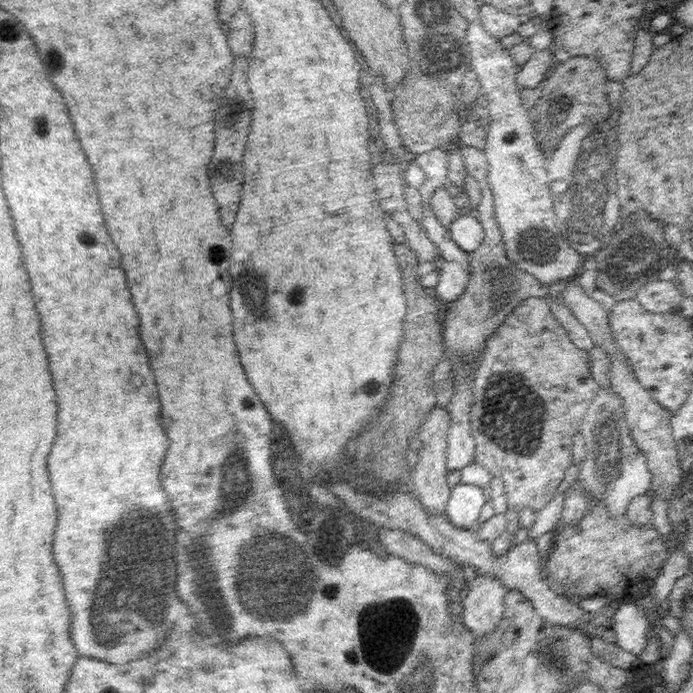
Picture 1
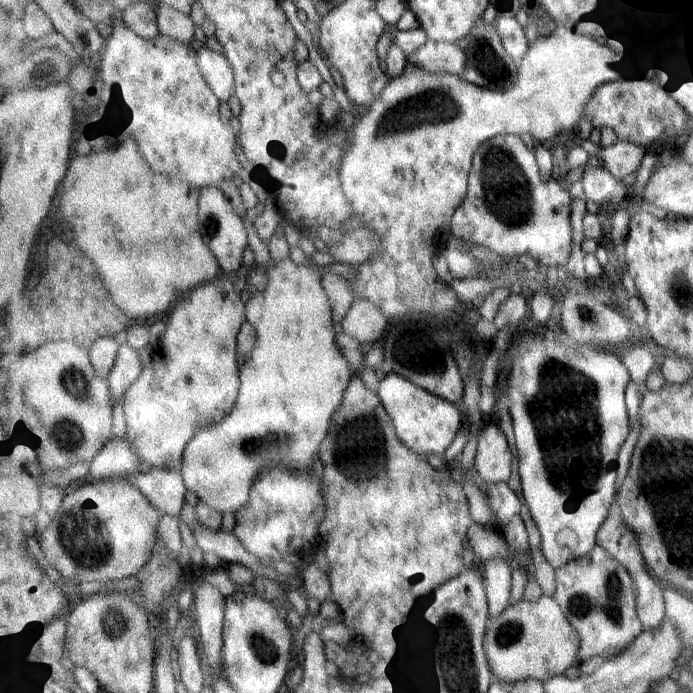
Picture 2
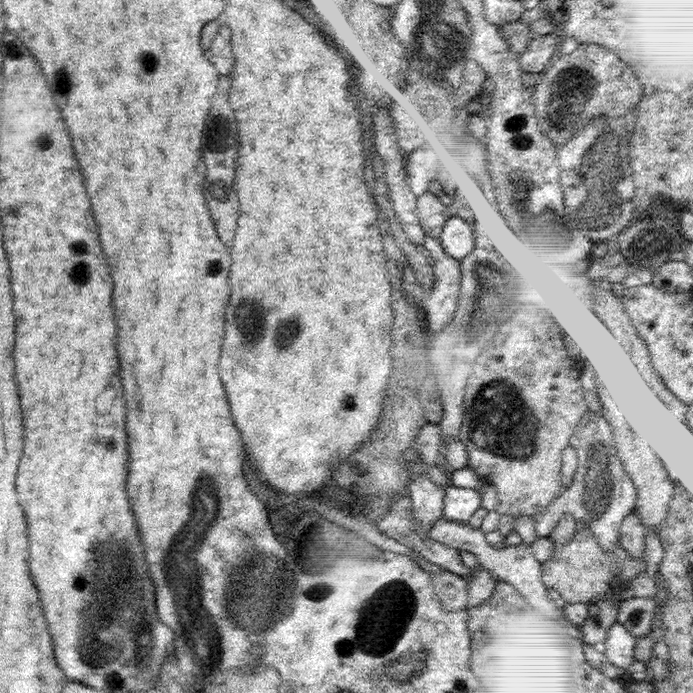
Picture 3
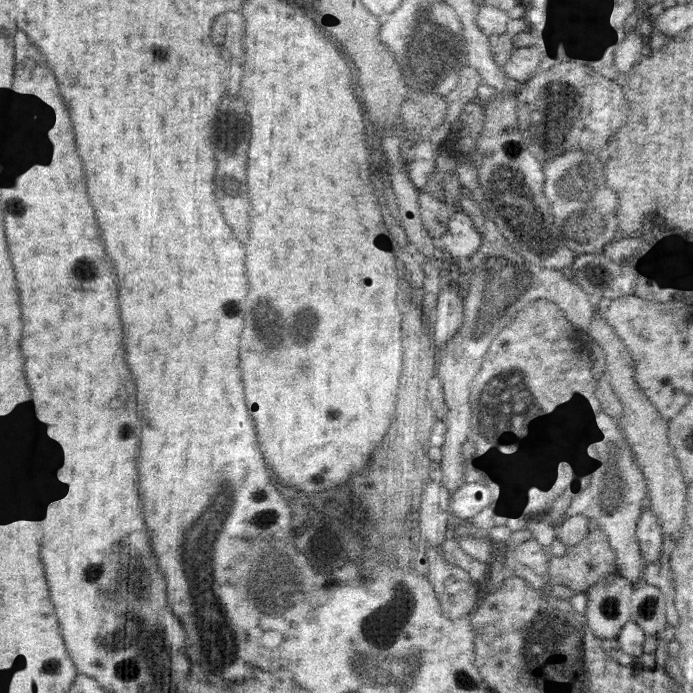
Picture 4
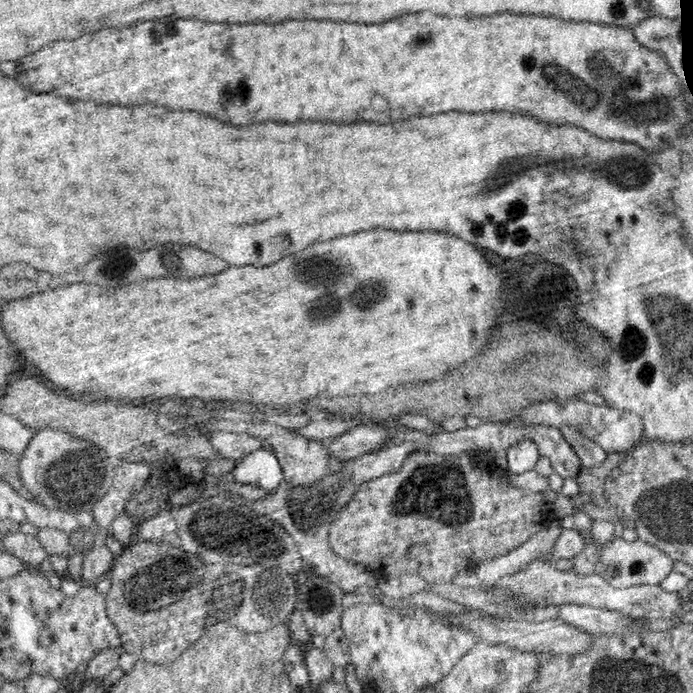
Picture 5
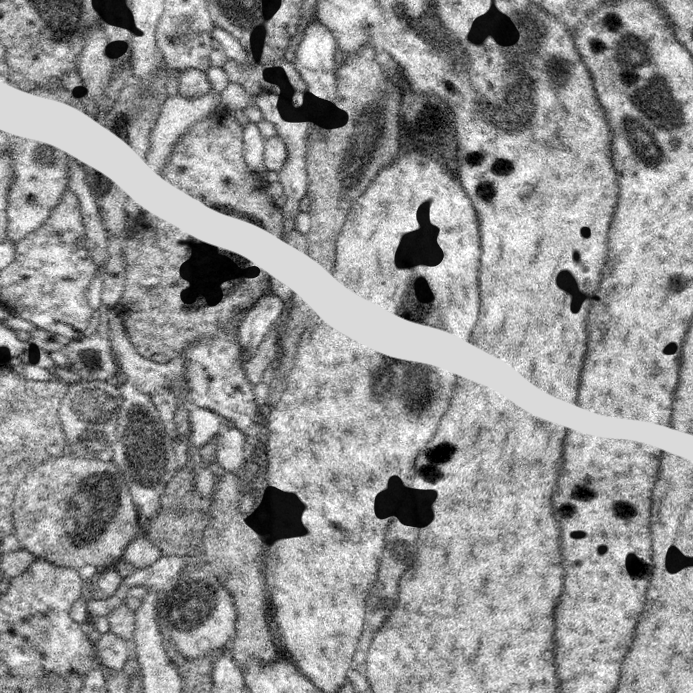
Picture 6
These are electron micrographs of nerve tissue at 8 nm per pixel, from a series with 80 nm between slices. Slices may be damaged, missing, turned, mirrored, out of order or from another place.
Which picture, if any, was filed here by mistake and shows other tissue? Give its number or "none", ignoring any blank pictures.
2

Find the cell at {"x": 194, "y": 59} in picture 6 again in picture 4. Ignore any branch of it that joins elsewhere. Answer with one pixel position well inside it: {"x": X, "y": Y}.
{"x": 609, "y": 611}

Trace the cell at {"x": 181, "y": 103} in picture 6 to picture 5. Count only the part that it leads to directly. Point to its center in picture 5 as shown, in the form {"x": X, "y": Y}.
{"x": 540, "y": 546}

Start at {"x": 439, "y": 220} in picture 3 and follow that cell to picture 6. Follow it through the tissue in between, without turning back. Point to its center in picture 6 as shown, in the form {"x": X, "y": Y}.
{"x": 230, "y": 454}

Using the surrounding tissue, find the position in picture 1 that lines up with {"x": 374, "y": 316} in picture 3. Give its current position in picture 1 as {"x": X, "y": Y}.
{"x": 385, "y": 304}

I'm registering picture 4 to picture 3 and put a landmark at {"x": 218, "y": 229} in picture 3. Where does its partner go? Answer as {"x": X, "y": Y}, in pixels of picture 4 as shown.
{"x": 229, "y": 221}

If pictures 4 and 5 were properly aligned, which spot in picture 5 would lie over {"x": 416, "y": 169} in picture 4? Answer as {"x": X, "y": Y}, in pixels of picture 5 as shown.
{"x": 182, "y": 442}

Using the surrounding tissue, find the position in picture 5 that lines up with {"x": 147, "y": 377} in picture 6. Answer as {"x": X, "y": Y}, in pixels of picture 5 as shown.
{"x": 308, "y": 539}

